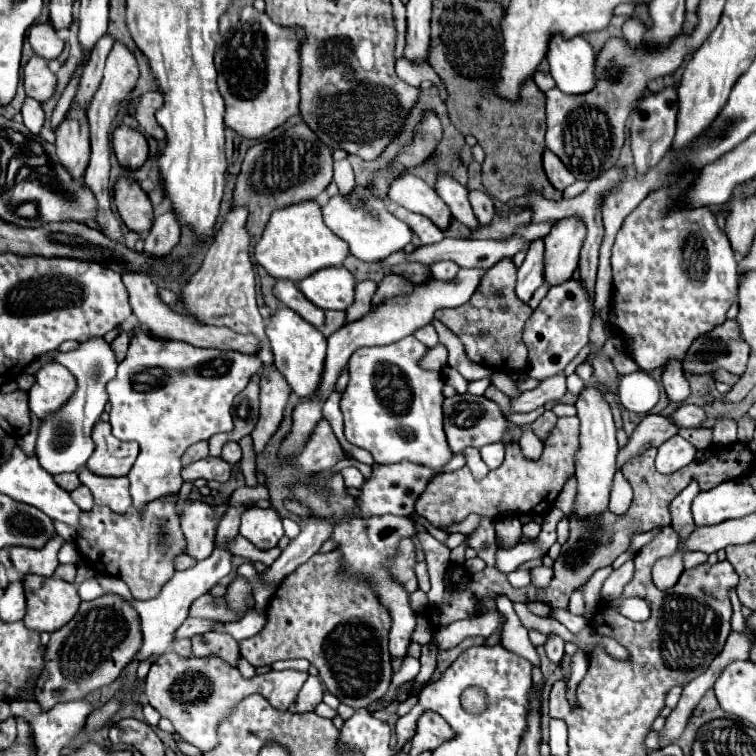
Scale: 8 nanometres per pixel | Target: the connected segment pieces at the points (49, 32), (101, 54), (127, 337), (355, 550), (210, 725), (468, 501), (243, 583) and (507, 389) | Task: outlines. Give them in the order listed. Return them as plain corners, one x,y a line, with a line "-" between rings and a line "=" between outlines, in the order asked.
34,23
30,27
30,31
28,31
28,41
30,41
34,53
40,55
46,61
56,59
62,53
62,49
64,49
64,41
46,23
=
104,35
100,39
100,45
96,45
96,49
92,51
92,57
88,61
88,65
84,67
82,79
78,83
78,91
72,99
72,105
78,105
80,109
88,109
88,105
92,103
92,97
96,93
96,89
100,87
102,81
102,71
104,71
104,61
112,49
114,41
108,41
108,35
=
122,333
120,337
116,337
116,339
112,341
112,349
114,349
118,361
124,361
124,359
126,359
126,351
128,351
128,345
130,345
132,337
134,337
132,333
=
384,515
384,517
364,519
364,521
346,521
344,525
336,525
336,533
330,535
334,541
338,541
338,549
344,555
344,569
350,571
354,577
366,577
368,583
372,585
372,589
378,593
382,605
390,611
392,629
390,629
388,651
396,659
406,657
406,649
410,645
410,635
416,625
416,613
408,605
408,593
402,589
400,583
396,583
390,577
390,571
384,567
384,563
388,563
394,557
398,541
404,537
412,537
414,533
416,533
416,529
414,529
412,519
=
164,653
152,663
146,677
144,693
148,697
148,703
162,717
172,721
176,733
182,739
206,753
216,745
218,721
244,697
258,693
278,711
286,711
296,699
302,683
302,671
274,671
266,675
256,675
254,679
244,679
238,669
224,665
224,661
216,661
216,657
190,657
188,661
180,661
176,653
=
560,417
552,433
544,439
544,451
536,461
526,459
518,443
506,443
504,463
498,469
490,471
482,481
476,481
468,467
458,469
456,473
444,473
440,477
434,477
424,491
424,497
416,501
416,513
426,517
434,527
460,523
470,513
478,513
490,519
518,517
524,513
546,513
554,505
564,483
574,475
578,425
578,417
=
236,577
236,579
230,583
230,587
228,587
226,601
228,601
228,605
230,605
232,609
236,609
236,611
240,611
240,613
246,613
246,611
248,611
248,607
244,605
244,597
246,597
246,595
252,595
252,587
250,587
248,579
=
496,371
494,375
492,375
492,381
494,381
494,385
502,391
502,393
506,393
508,397
514,397
514,395
520,395
520,391
516,389
516,383
512,381
512,379
508,379
504,373
500,373
500,371

